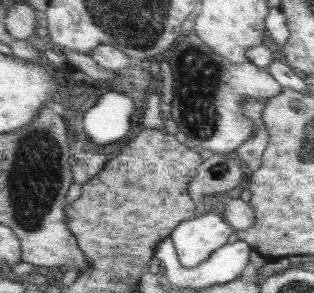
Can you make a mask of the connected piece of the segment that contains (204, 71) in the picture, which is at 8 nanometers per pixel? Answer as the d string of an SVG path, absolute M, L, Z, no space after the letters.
M195 33L180 37L165 54L173 74L172 119L177 123L178 136L185 145L196 150L233 154L254 134L254 123L243 115L243 99L271 97L283 89L268 71L245 62L233 65Z

